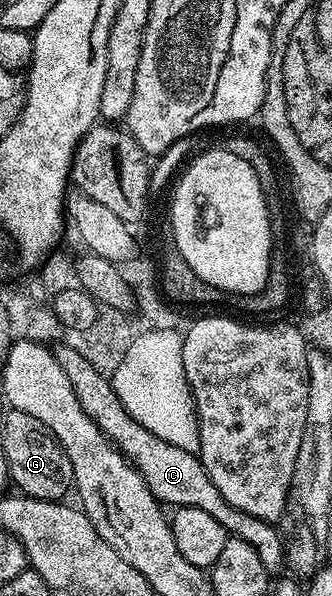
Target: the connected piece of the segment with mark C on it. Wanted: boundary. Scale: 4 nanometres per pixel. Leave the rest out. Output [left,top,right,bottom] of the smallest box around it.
[55,343,287,575]

